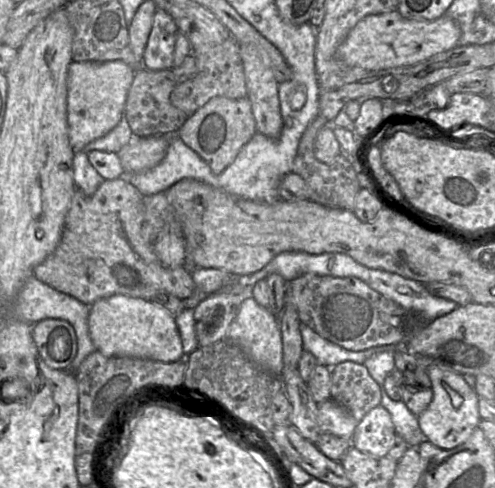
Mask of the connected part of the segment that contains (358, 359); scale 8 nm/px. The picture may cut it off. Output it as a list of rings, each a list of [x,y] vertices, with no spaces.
[[[300,323],[303,350],[310,352],[317,361],[317,365],[332,368],[344,361],[363,364],[368,358],[383,351],[394,351],[402,345],[382,345],[371,347],[363,351],[349,351],[331,343],[304,323]]]

